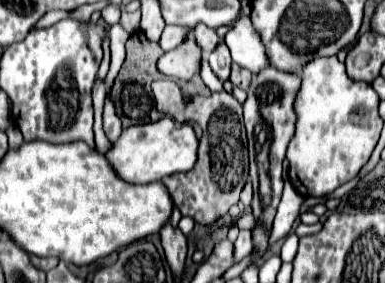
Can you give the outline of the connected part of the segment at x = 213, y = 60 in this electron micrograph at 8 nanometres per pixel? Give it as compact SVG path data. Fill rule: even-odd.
M221 41L211 53L209 53L209 65L215 71L215 75L225 81L229 77L229 69L231 69L231 55L229 55L229 47Z

